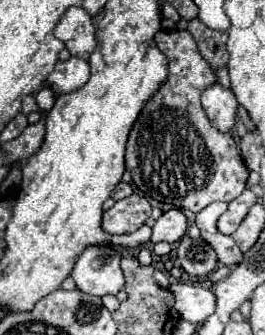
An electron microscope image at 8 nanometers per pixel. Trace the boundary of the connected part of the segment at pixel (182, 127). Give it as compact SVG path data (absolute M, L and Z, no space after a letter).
M157 31L155 35L157 47L165 53L169 59L169 75L165 83L155 91L155 95L145 103L143 111L139 113L127 141L127 153L125 163L127 169L131 169L133 183L139 187L139 191L159 203L169 203L177 209L189 209L193 213L199 213L213 201L233 201L239 197L247 183L247 169L243 165L243 159L237 151L237 145L229 133L219 133L207 119L203 107L201 107L201 93L209 85L215 83L215 71L207 61L203 61L203 55L199 53L199 47L195 45L195 39L189 31Z

